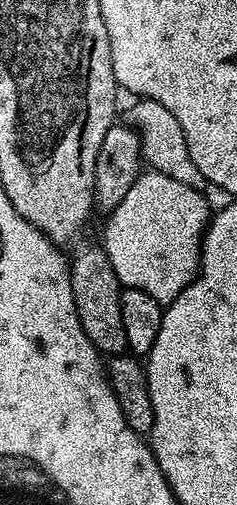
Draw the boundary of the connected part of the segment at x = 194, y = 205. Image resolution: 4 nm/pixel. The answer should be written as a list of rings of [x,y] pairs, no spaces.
[[[152,169],[144,170],[135,178],[133,185],[129,185],[129,193],[125,193],[114,211],[106,216],[107,228],[101,238],[101,246],[113,265],[113,273],[117,273],[124,288],[141,289],[149,293],[153,301],[166,305],[172,303],[197,278],[203,233],[213,214],[212,208],[207,208],[205,196],[202,190],[190,188]]]

